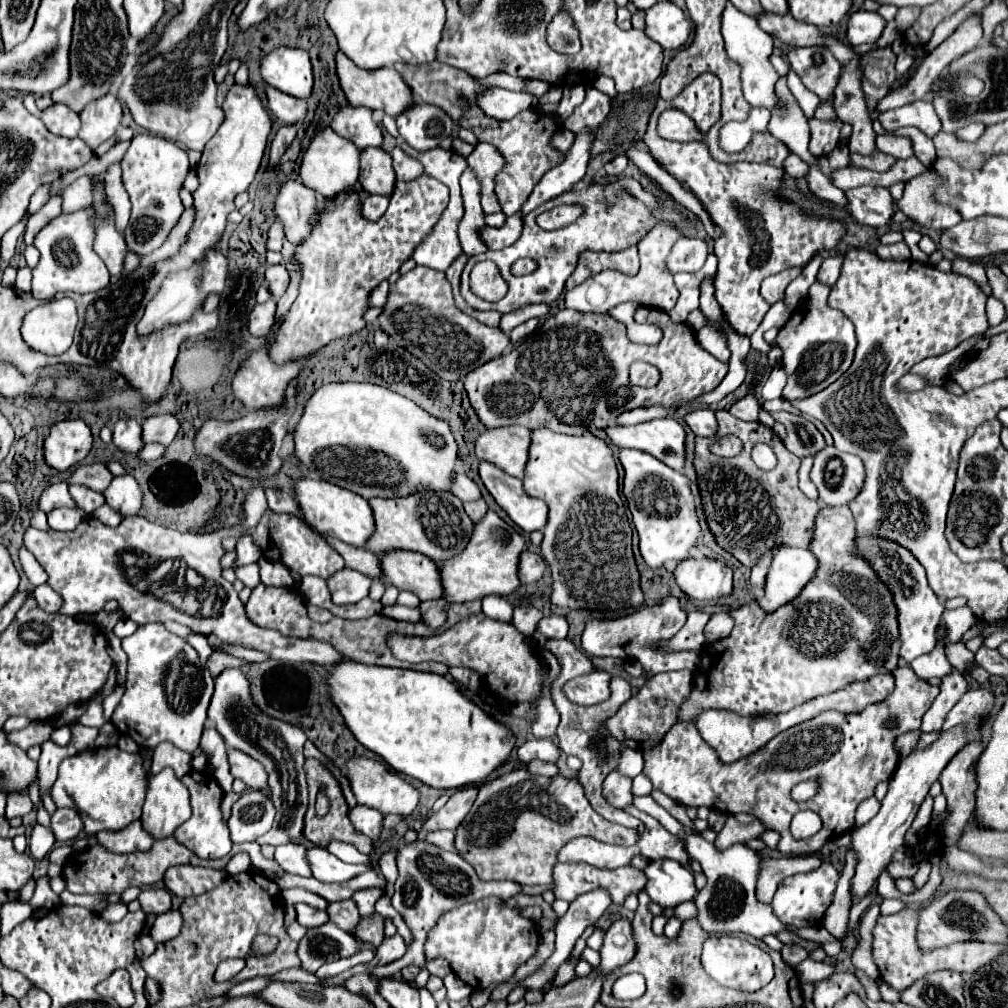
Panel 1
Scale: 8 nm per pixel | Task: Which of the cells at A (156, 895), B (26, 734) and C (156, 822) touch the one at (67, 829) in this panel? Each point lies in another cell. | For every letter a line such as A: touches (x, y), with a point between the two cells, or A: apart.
A: apart
B: apart
C: apart

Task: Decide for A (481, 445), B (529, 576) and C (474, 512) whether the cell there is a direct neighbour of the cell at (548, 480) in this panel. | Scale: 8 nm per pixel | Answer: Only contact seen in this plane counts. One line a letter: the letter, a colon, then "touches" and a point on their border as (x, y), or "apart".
A: touches (527, 454)
B: touches (543, 559)
C: apart

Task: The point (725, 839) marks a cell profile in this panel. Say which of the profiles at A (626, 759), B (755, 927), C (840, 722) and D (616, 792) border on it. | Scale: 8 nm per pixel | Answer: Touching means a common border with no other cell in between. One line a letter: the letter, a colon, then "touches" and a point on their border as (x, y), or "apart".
A: apart
B: touches (727, 846)
C: touches (754, 815)
D: apart

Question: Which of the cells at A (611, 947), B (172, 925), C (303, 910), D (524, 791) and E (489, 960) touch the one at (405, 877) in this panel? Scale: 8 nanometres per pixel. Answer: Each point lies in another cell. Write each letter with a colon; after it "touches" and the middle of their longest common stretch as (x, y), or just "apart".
A: apart
B: apart
C: apart
D: touches (483, 879)
E: touches (449, 911)

